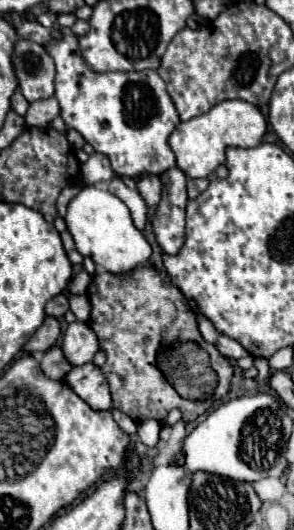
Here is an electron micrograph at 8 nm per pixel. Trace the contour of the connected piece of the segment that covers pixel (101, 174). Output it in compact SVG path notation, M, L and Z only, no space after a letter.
M93 153L93 155L81 165L81 177L83 177L85 183L101 183L101 181L109 183L109 181L115 177L115 173L113 173L111 163L109 163L109 159L107 159L105 155Z

